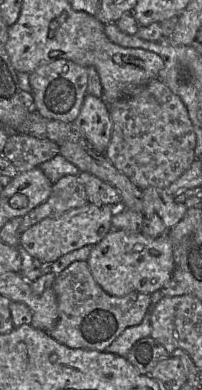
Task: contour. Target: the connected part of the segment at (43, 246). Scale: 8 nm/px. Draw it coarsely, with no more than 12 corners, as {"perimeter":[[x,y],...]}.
{"perimeter":[[88,202],[21,233],[27,259],[51,263],[113,229]]}

